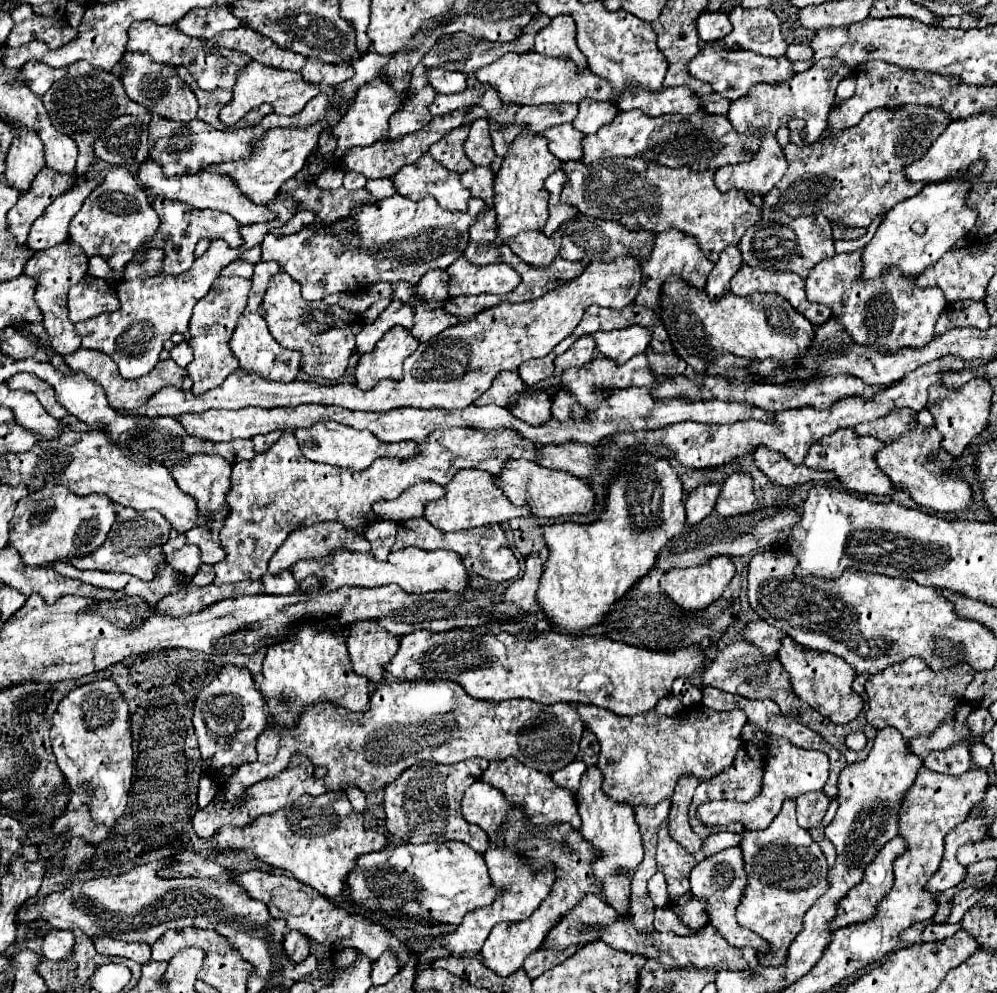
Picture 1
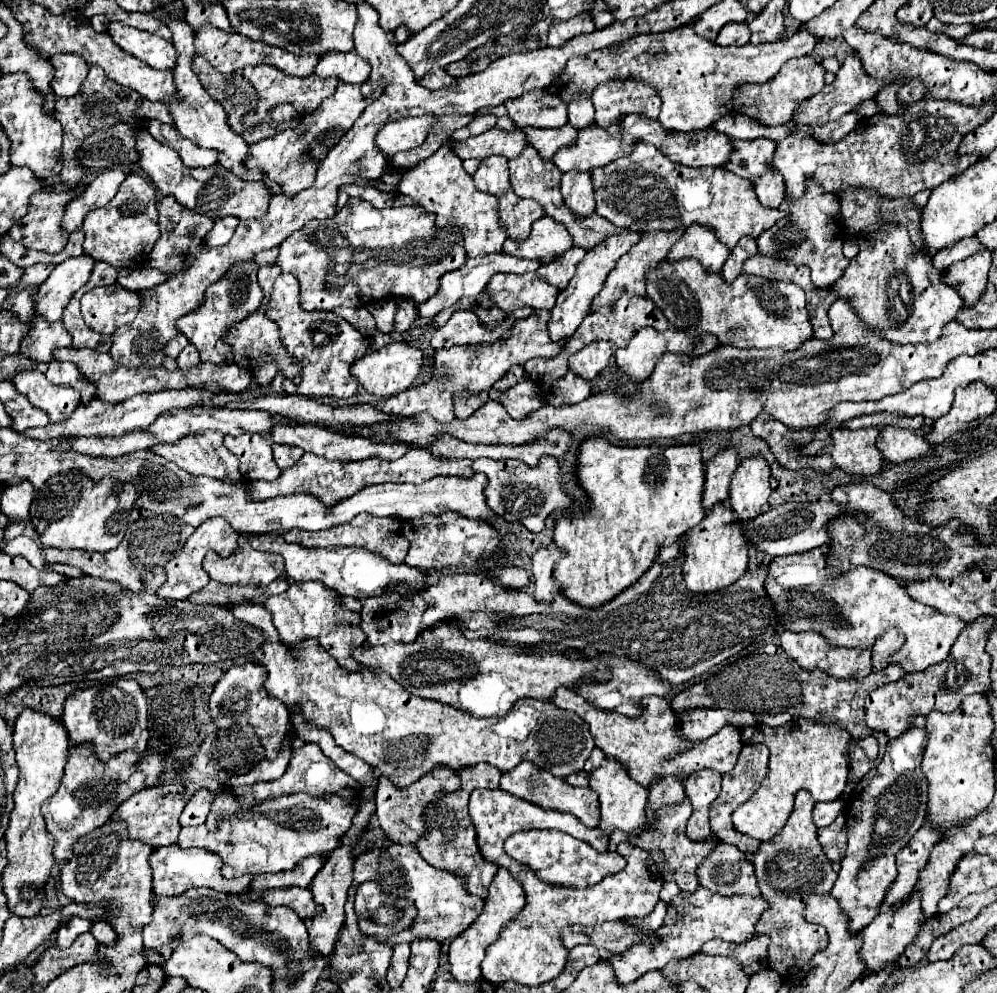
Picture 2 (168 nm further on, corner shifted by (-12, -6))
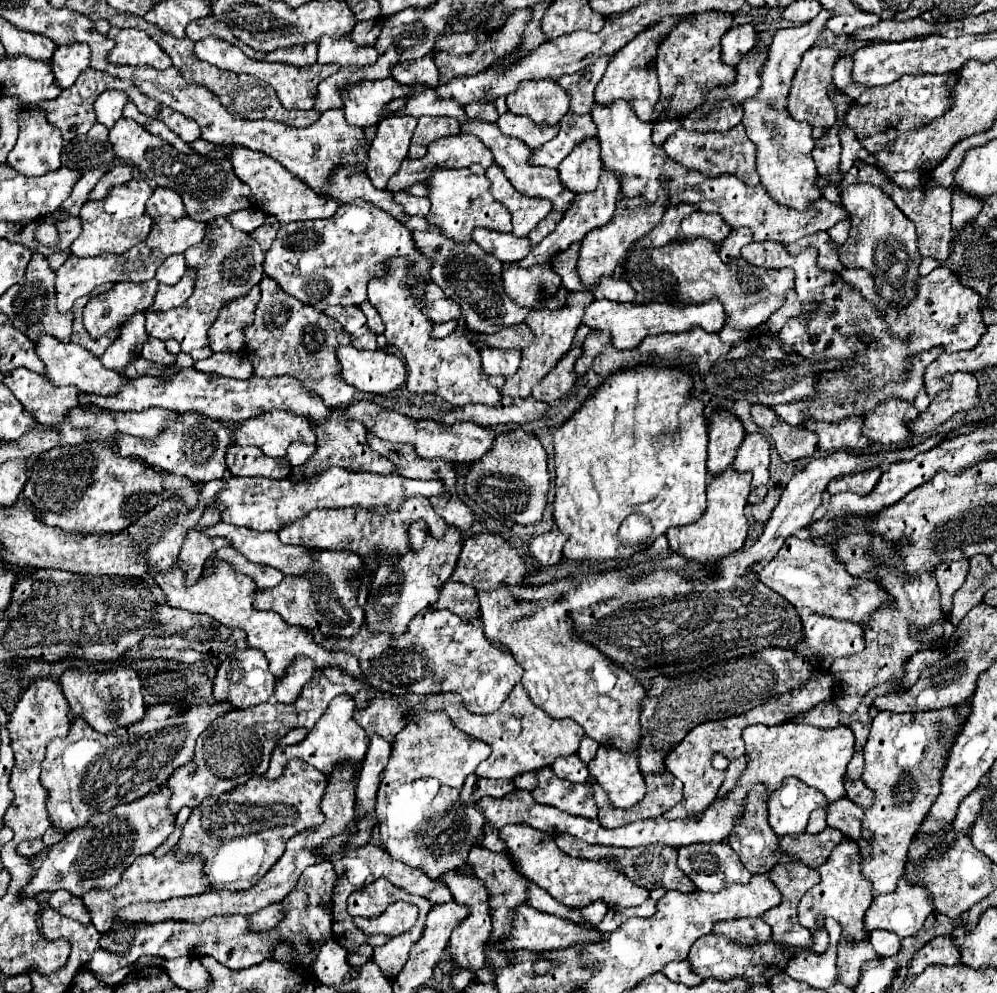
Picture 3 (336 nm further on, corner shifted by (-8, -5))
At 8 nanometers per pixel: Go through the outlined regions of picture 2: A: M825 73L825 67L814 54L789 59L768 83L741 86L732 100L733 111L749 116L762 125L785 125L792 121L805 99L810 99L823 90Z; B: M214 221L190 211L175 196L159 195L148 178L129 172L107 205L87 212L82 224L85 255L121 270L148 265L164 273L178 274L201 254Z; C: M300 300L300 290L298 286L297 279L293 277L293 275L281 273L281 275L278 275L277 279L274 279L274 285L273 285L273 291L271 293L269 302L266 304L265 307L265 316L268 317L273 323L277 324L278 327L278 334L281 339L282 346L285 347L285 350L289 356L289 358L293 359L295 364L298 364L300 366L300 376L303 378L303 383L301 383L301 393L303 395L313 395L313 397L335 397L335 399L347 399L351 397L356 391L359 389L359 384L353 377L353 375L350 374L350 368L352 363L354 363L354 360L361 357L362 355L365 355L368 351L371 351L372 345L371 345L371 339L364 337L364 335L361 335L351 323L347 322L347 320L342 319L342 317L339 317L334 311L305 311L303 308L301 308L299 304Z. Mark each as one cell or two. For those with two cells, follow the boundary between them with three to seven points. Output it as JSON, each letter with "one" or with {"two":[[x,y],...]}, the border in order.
{"A":"one","B":{"two":[[159,195],[155,207],[157,212],[156,222],[160,234],[147,257],[147,264]]},"C":"one"}

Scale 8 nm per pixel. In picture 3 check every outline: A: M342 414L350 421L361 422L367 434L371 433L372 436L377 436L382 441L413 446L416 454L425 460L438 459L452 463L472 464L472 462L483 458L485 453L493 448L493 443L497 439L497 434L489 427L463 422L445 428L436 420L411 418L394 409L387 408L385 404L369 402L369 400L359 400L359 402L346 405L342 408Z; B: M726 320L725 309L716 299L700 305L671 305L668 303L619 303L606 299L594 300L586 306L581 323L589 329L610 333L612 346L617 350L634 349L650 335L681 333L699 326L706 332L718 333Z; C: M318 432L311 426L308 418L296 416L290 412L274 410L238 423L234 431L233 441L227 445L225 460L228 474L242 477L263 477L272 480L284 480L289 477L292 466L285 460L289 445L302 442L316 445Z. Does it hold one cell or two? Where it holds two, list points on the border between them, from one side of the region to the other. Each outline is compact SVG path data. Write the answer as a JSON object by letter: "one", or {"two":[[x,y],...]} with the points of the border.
{"A":"one","B":"one","C":{"two":[[233,441],[245,446],[255,445],[270,456],[283,457]]}}

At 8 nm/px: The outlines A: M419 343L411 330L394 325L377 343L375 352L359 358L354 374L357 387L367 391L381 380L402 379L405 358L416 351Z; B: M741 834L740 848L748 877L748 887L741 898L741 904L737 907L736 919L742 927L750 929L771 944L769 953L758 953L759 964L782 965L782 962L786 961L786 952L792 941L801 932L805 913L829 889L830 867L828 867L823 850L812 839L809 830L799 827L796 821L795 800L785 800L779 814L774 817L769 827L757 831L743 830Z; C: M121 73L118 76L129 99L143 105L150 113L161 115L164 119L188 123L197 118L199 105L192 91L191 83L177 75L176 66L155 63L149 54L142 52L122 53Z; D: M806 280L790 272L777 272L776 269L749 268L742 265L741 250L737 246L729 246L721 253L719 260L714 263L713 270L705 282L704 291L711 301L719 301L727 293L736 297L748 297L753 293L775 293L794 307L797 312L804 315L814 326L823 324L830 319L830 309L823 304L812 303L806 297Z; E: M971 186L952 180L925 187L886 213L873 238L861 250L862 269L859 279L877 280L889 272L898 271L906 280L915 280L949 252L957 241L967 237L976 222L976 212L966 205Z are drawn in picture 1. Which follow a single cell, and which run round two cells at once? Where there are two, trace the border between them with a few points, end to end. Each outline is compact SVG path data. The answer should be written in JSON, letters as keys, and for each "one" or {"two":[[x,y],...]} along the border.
{"A":"one","B":"one","C":"one","D":{"two":[[742,265],[730,280],[730,291]]},"E":"one"}

